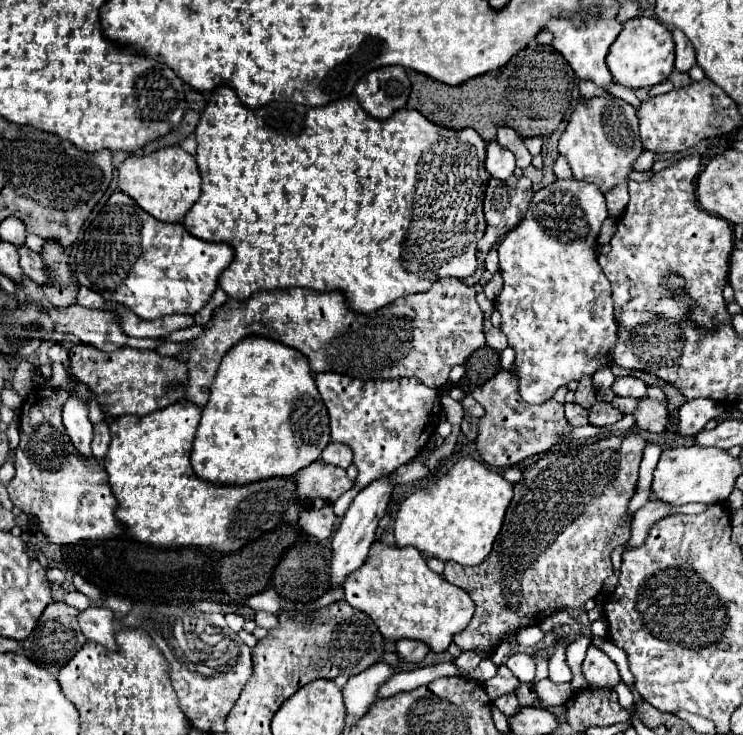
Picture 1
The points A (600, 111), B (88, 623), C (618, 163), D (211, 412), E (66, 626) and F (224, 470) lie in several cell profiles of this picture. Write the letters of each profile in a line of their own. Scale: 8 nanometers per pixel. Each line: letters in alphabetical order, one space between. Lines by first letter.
A C
B
D F
E

